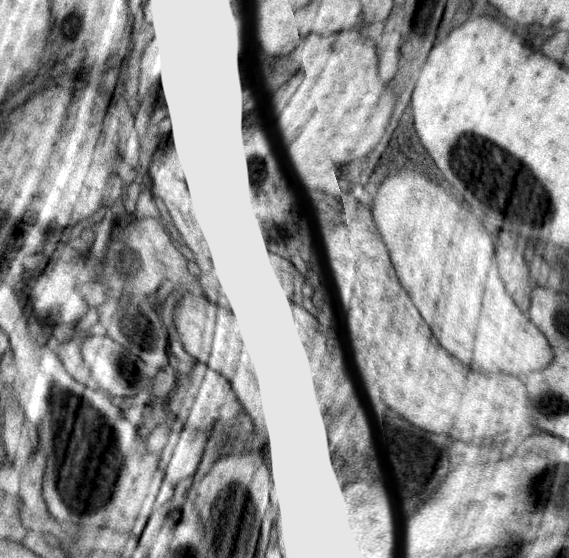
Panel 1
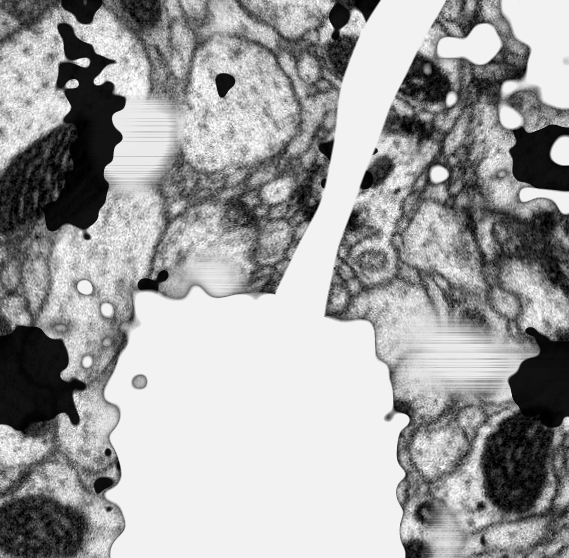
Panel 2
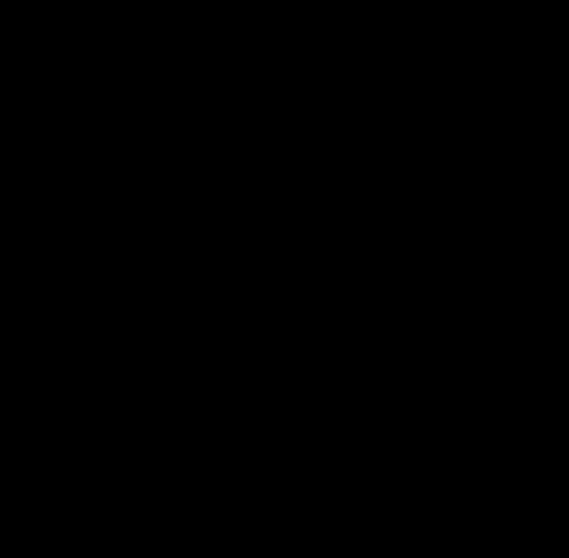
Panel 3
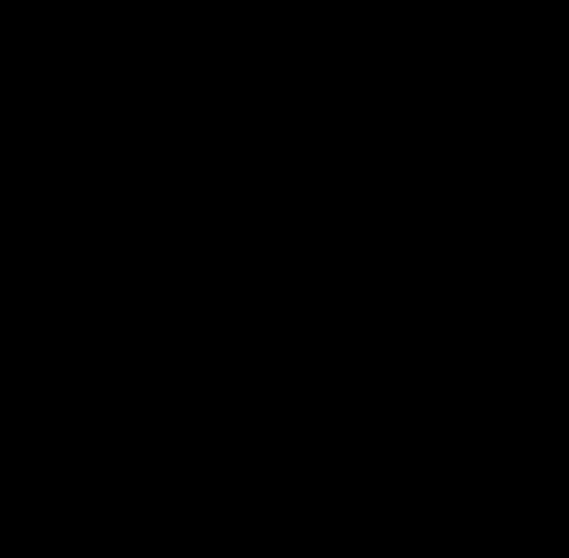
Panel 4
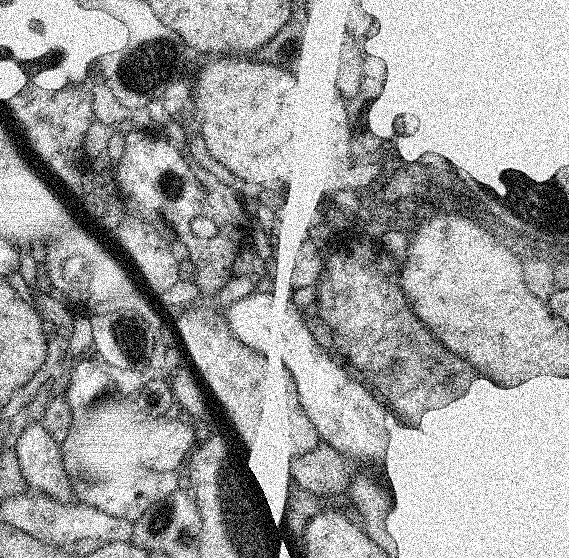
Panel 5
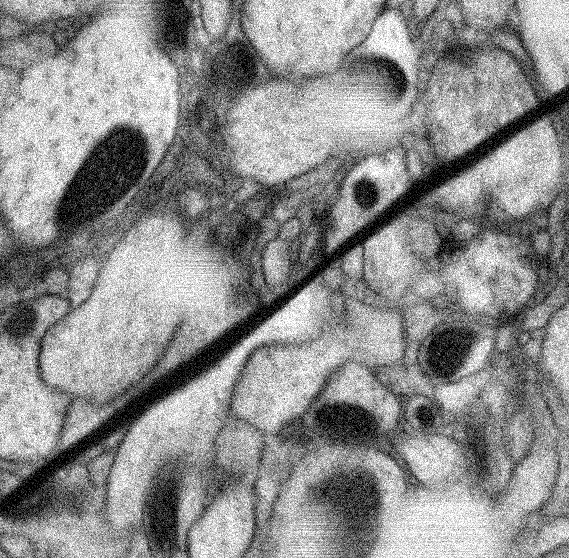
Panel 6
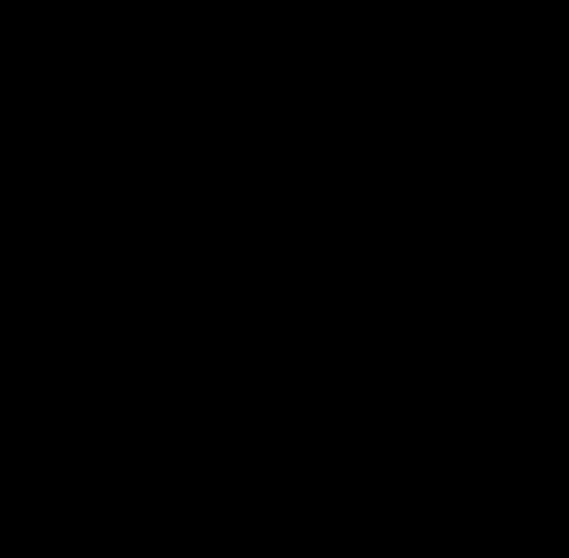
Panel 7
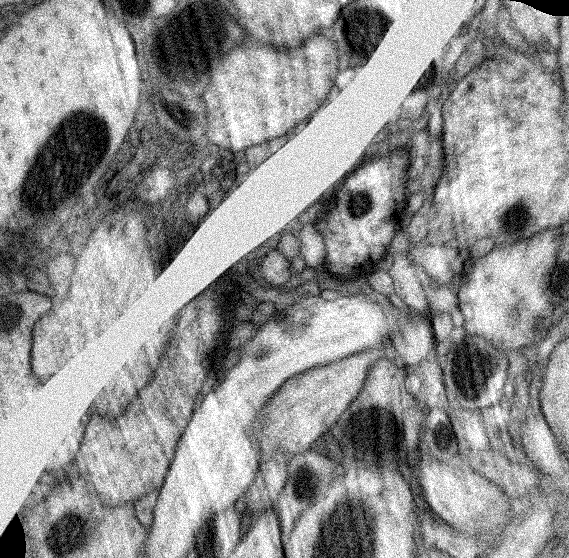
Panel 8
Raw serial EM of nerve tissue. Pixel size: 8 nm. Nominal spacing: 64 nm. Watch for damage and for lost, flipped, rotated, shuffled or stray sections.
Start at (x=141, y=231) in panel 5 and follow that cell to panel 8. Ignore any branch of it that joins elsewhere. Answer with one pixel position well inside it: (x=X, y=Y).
(x=408, y=282)

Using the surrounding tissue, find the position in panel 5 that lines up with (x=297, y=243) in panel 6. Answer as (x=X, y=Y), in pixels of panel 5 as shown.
(x=273, y=244)

